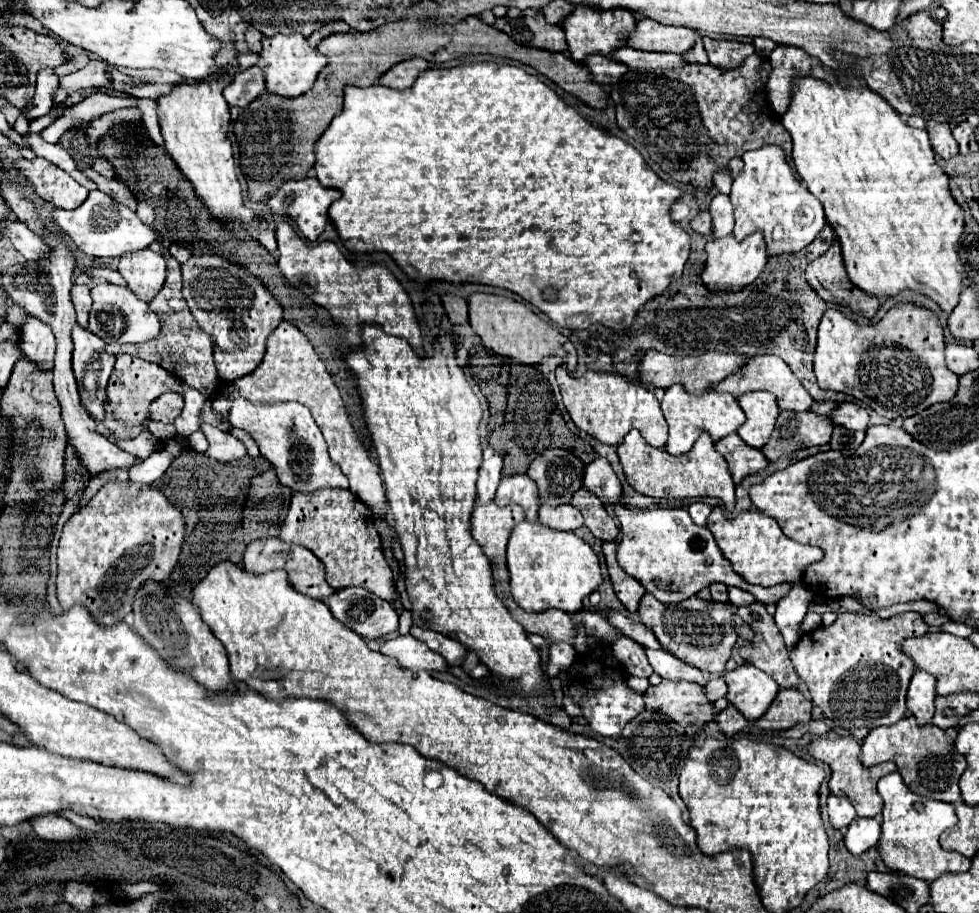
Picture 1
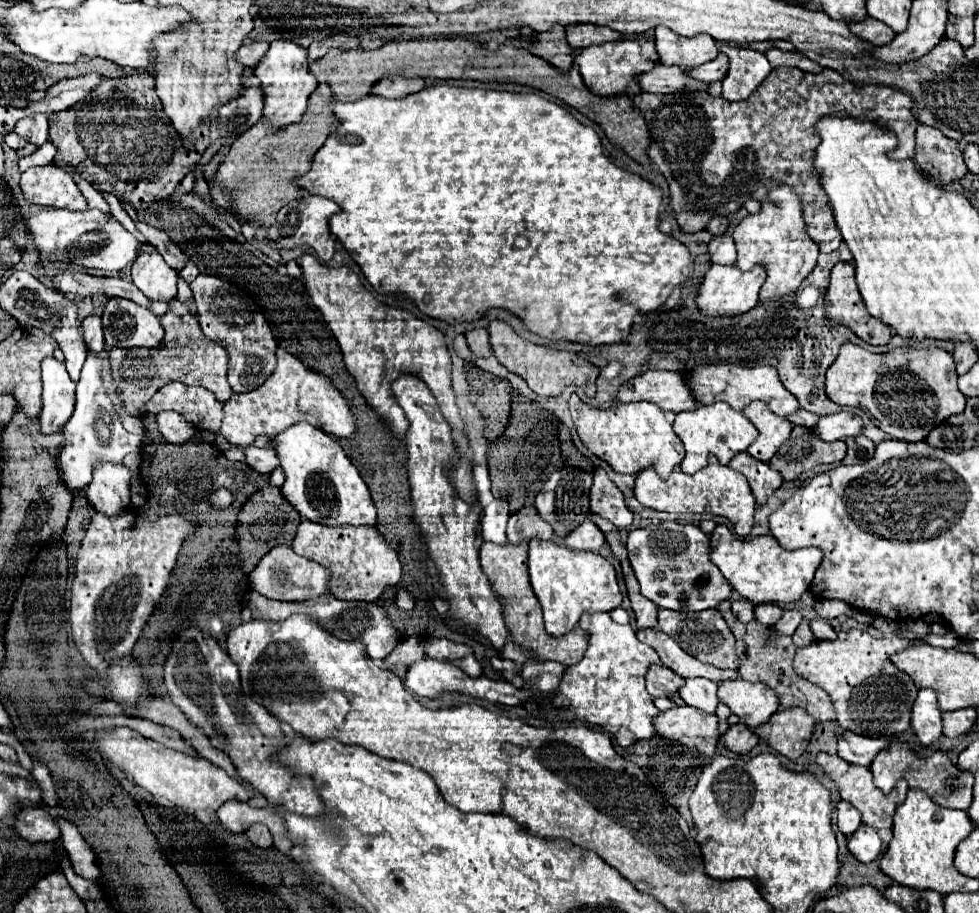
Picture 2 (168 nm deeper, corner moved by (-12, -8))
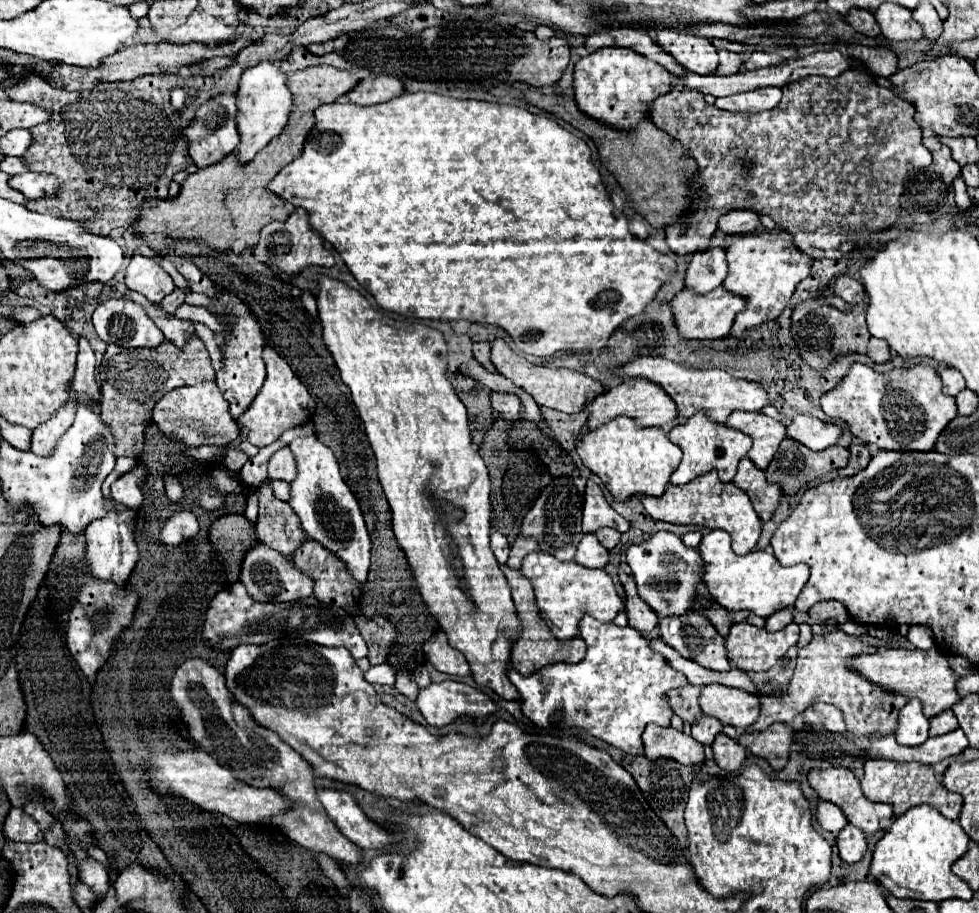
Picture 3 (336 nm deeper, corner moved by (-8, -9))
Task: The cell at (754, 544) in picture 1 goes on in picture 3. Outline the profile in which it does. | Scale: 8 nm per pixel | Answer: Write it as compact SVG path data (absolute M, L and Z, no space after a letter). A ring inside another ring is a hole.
M710 530L708 534L704 534L698 552L704 560L702 582L706 584L710 596L728 612L748 610L754 612L756 616L768 618L782 608L790 608L794 606L810 574L806 564L798 564L790 568L780 566L778 560L766 550L750 552L746 556L736 556L730 548L730 536L722 530Z

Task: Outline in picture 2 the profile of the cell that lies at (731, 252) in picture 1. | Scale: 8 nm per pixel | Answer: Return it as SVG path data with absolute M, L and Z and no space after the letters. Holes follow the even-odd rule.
M712 265L704 275L702 289L698 293L698 307L706 315L738 315L750 311L758 303L758 291L766 279L764 265L756 265L750 271L740 271L738 265Z

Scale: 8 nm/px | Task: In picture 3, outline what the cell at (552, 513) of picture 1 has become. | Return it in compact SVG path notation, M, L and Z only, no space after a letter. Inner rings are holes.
M584 534L580 544L578 544L578 552L574 556L576 564L582 564L586 568L604 568L610 560L608 550L598 542L598 538L594 534Z

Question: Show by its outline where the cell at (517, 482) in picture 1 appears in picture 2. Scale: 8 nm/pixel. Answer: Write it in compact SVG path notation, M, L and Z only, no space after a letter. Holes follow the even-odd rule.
M528 505L510 515L506 535L512 543L518 543L522 539L532 539L532 537L552 539L554 529L548 525L548 521L544 521L540 517L540 513L536 511L534 505Z

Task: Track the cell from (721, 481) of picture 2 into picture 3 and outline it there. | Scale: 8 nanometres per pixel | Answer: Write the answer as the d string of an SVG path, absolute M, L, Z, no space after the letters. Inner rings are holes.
M716 470L702 474L700 478L688 482L684 486L668 484L666 492L660 498L642 496L642 504L652 520L662 520L662 522L670 522L670 524L686 524L686 526L702 526L702 528L710 528L710 530L728 532L732 538L732 550L738 556L752 552L760 540L762 522L760 522L758 514L754 512L752 502L734 484L720 482Z

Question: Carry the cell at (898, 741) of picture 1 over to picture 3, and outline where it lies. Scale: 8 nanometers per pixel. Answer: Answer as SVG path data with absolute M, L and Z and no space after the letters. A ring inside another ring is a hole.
M866 760L864 778L860 784L864 796L870 802L890 804L894 808L894 816L900 816L920 804L928 804L936 808L948 820L956 820L962 810L962 796L944 790L944 786L936 780L934 770L930 766L922 766L914 762L894 762L894 760Z

